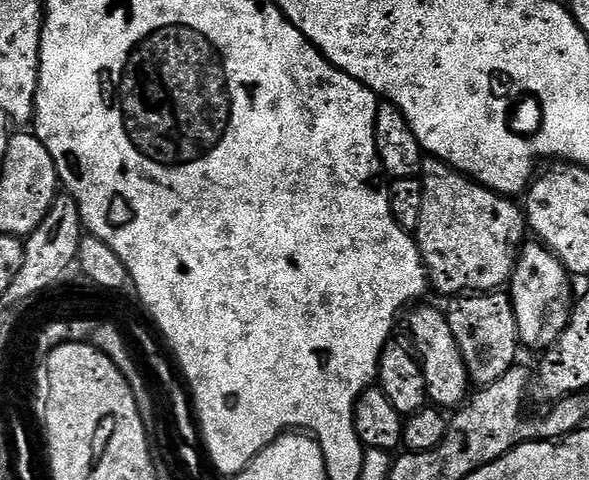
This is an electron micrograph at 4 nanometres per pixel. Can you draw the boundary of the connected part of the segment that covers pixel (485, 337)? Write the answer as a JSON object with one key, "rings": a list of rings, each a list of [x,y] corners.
{"rings":[[[506,292],[465,293],[450,298],[446,304],[447,322],[453,331],[453,339],[457,339],[457,347],[461,347],[461,359],[465,359],[467,374],[476,386],[497,383],[501,375],[516,368],[515,356],[521,350],[521,342],[513,303]]]}

